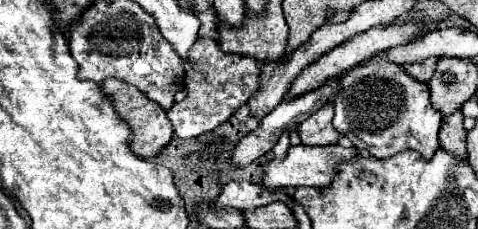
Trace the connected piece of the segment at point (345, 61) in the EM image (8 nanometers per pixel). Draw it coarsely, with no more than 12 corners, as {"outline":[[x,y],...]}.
{"outline":[[390,24],[342,42],[306,66],[284,98],[296,98],[356,64],[406,44],[422,26]]}

